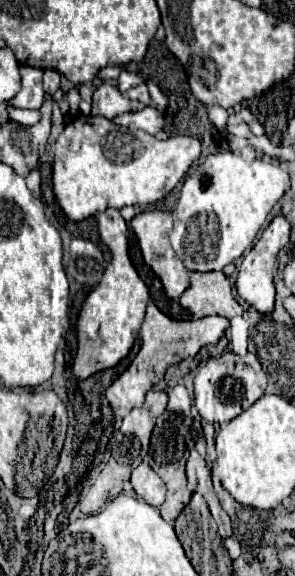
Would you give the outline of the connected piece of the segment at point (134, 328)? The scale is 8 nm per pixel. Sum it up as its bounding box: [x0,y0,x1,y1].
[73,208,150,380]

